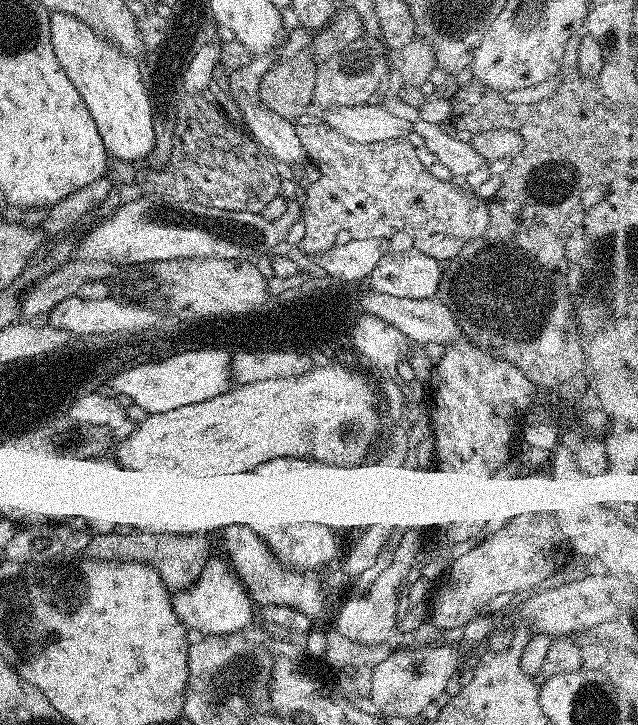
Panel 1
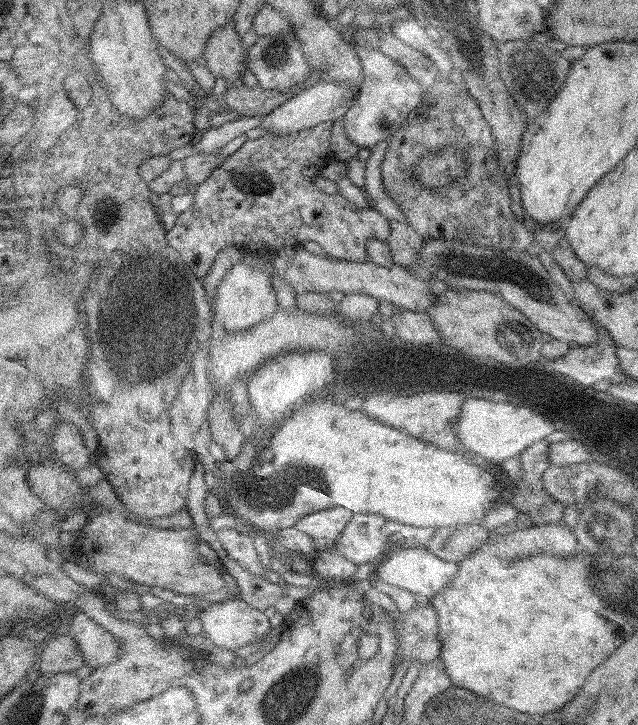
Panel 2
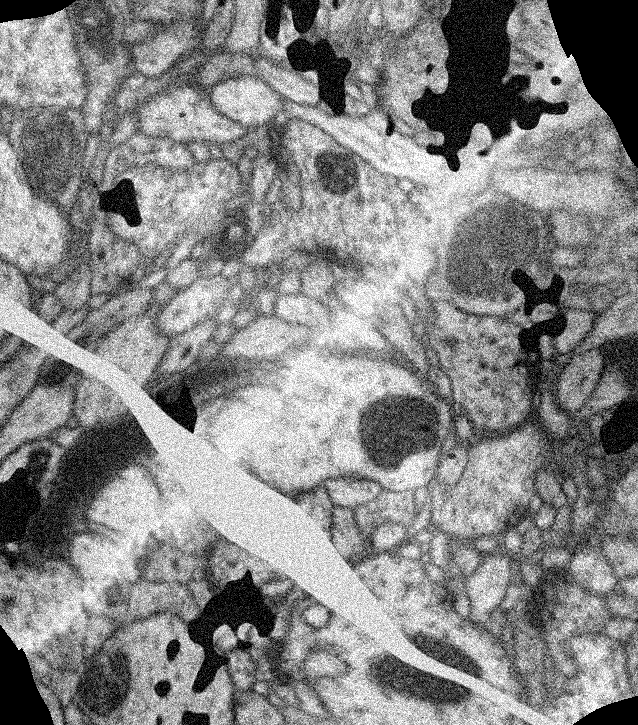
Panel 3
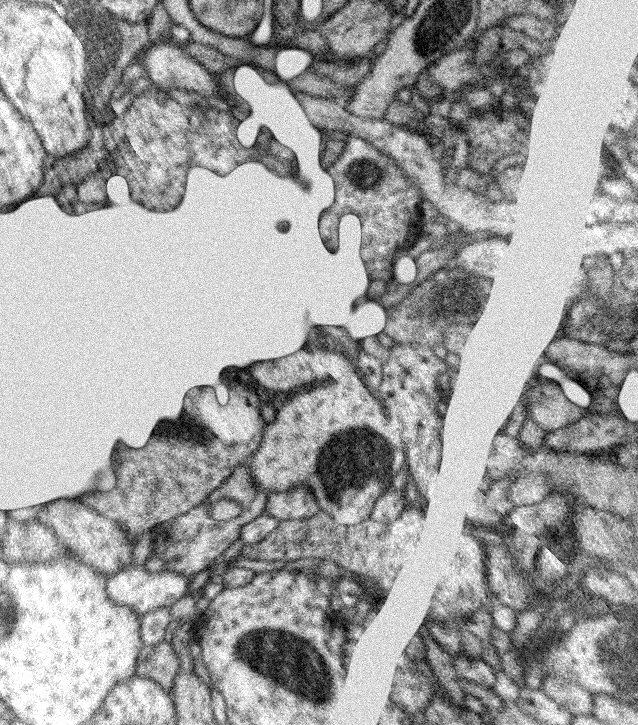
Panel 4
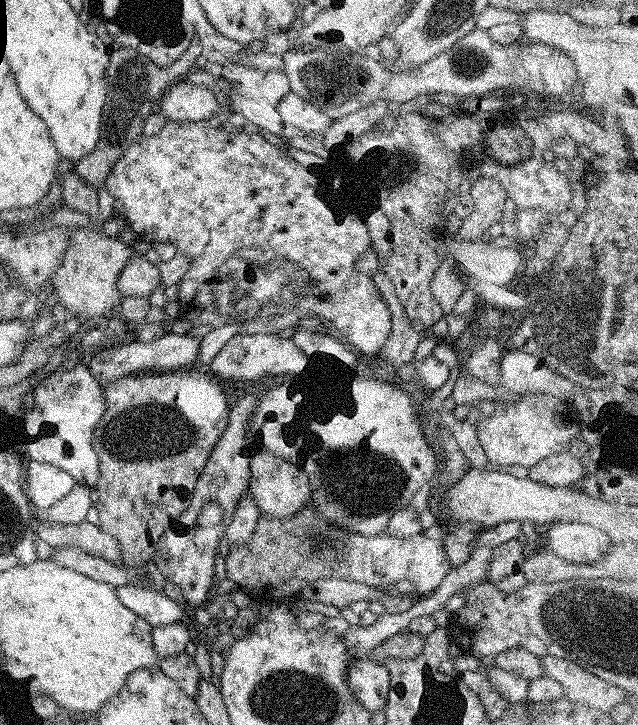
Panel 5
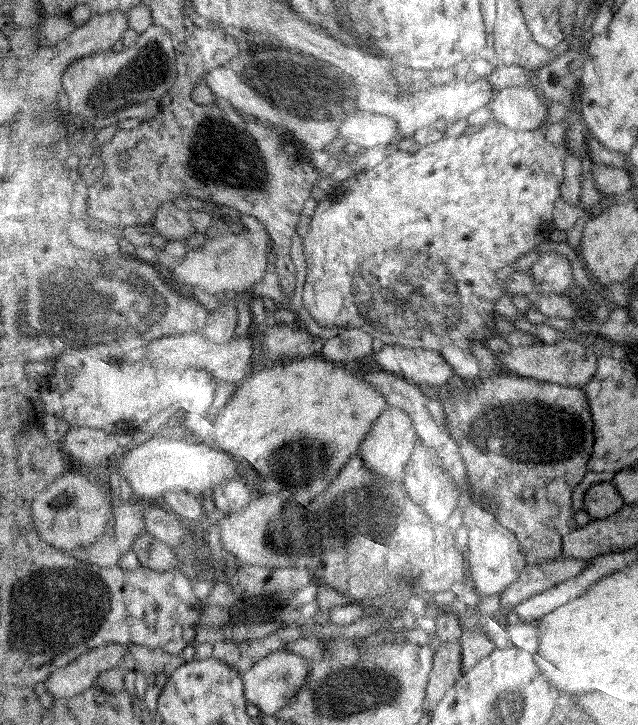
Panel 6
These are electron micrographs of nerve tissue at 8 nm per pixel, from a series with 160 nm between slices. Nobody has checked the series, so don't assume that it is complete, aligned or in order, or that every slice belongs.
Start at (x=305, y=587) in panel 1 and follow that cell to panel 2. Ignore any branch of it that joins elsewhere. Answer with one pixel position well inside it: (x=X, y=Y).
(x=364, y=538)

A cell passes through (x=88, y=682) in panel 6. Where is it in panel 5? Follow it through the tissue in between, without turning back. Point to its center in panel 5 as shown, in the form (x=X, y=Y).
(x=581, y=686)

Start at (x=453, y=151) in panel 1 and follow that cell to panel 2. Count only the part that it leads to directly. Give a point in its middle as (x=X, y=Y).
(x=215, y=138)

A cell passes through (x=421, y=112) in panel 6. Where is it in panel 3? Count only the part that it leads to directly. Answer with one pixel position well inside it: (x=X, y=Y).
(x=250, y=100)

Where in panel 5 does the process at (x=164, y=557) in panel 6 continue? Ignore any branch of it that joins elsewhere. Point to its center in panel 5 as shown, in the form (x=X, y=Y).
(x=508, y=556)

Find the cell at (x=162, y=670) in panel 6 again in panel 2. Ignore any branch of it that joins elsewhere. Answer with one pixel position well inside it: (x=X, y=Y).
(x=58, y=655)

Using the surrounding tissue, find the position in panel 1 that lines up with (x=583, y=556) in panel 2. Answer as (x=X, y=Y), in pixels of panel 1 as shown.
(x=61, y=563)

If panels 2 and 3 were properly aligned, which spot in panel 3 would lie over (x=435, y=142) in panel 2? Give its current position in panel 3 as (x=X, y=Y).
(x=163, y=177)

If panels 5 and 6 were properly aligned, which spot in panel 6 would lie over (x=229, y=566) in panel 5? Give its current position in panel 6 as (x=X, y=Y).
(x=435, y=564)

